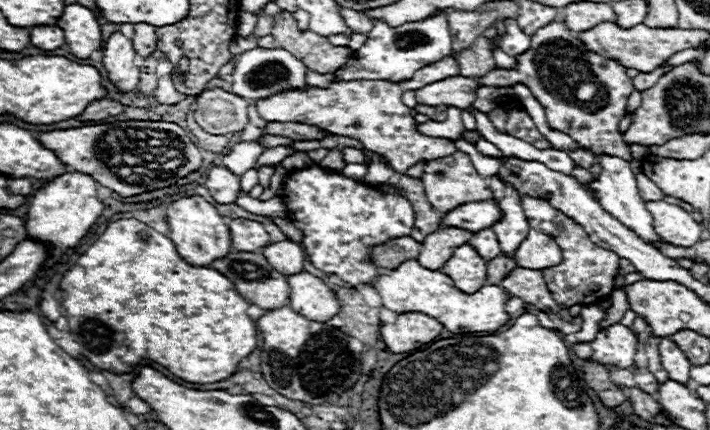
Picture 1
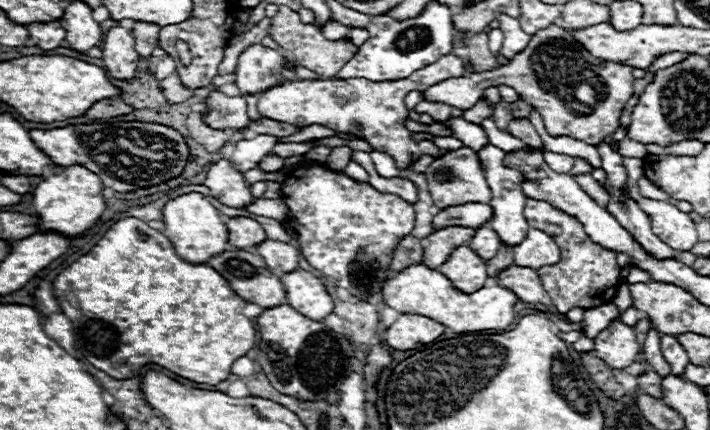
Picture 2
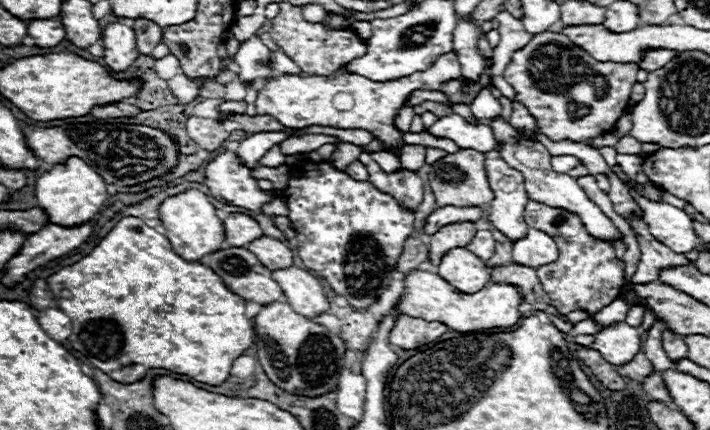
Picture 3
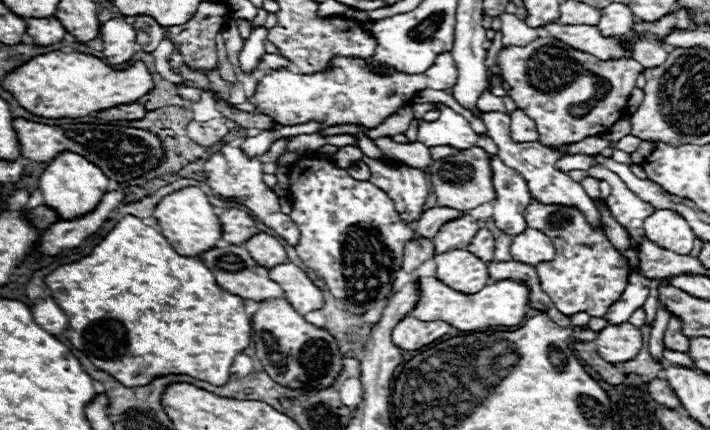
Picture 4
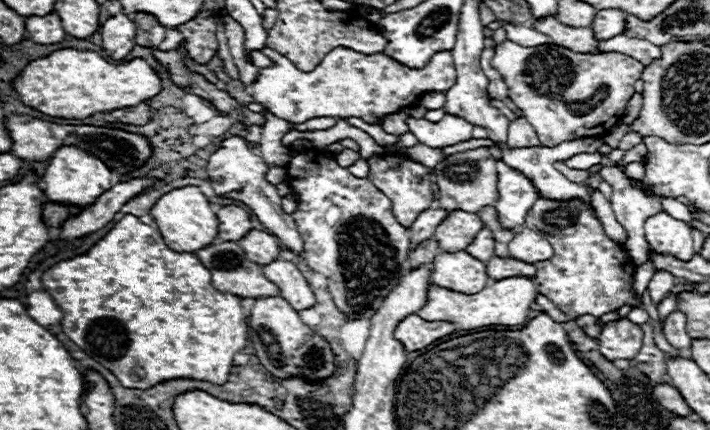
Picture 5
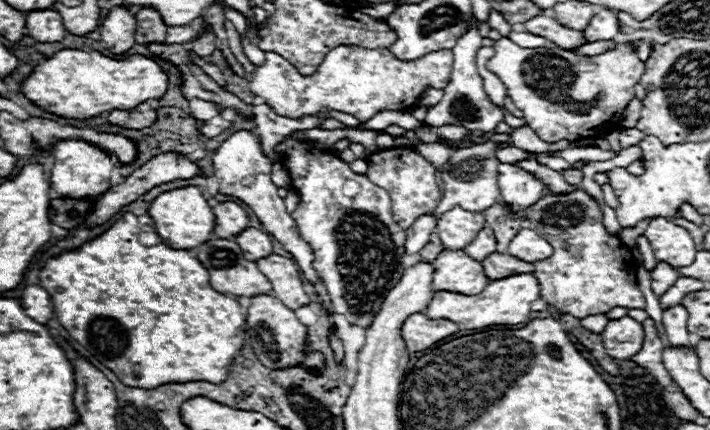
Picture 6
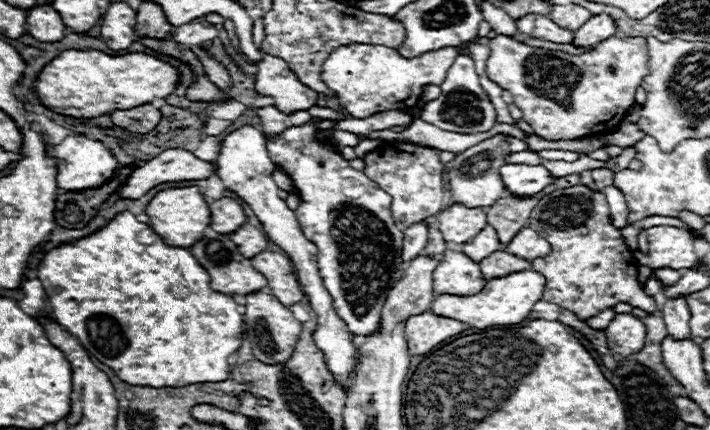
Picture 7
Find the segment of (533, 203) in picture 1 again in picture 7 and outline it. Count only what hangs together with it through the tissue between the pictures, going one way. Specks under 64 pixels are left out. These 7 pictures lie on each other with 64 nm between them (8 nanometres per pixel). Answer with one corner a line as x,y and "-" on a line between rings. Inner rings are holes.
584,184
554,190
542,196
532,208
528,226
552,246
548,256
530,262
536,272
546,276
544,300
558,304
560,308
570,308
576,316
582,316
582,320
598,316
618,302
628,302
650,314
660,312
656,300
648,298
638,284
636,258
626,246
620,230
612,226
608,202
602,192

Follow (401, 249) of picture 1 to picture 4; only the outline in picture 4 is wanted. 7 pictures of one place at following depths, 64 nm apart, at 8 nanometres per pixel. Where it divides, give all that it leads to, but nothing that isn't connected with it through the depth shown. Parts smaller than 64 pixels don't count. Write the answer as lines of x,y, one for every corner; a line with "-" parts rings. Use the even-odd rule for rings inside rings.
410,240
410,244
406,244
402,270
414,272
420,264
424,264
426,260
430,260
434,256
436,256
436,250
434,250
432,240

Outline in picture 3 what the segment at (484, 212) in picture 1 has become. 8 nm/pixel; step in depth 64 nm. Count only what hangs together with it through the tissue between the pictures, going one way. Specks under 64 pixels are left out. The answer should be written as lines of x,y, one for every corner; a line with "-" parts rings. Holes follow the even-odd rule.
444,206
436,208
424,222
424,234
432,236
438,228
446,224
454,224
454,220
480,220
480,208
456,208
456,206

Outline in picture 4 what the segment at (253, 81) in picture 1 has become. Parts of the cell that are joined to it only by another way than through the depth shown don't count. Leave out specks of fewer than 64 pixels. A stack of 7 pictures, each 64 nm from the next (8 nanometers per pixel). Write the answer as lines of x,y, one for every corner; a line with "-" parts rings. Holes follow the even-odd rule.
258,26
244,40
244,48
240,50
240,66
242,66
242,70
248,70
248,72
256,70
258,60
266,54
266,50
264,50
266,34
268,34
268,30
264,26

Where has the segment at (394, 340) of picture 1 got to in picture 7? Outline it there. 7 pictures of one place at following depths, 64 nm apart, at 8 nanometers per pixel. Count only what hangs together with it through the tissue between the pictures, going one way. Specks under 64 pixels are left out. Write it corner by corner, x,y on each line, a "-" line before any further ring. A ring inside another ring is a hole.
424,312
424,314
412,316
406,322
404,334
406,334
410,354
416,356
416,354
428,354
434,346
464,330
466,330
466,324
462,324
460,320
436,316
434,312

